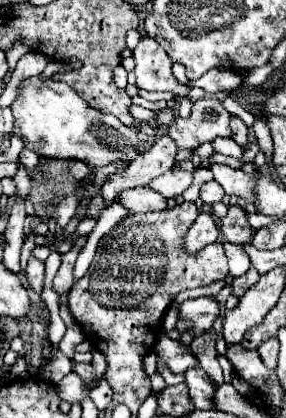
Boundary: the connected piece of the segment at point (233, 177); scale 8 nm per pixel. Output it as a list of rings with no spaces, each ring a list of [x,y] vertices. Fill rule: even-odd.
[[[212,164],[210,170],[214,174],[214,180],[226,190],[226,194],[254,202],[254,182],[258,178],[256,172],[244,174],[242,170],[222,166],[222,164]]]

